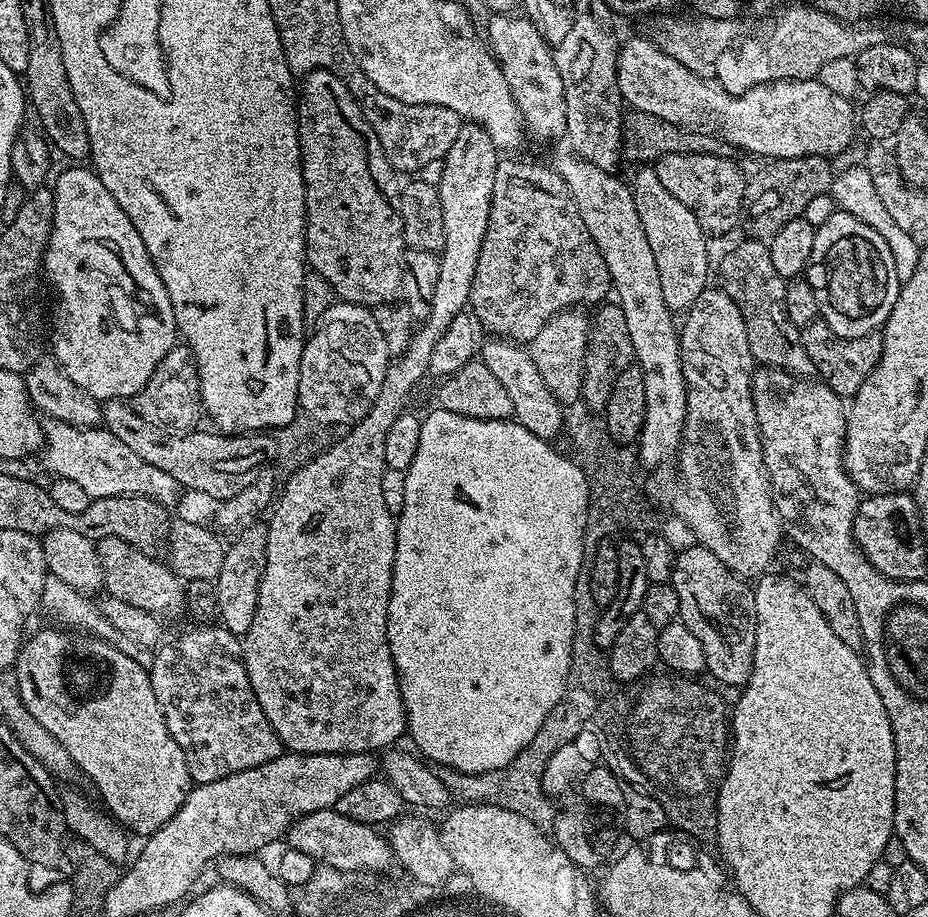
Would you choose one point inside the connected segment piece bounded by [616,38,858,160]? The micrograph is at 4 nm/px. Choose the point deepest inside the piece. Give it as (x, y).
(783, 119)

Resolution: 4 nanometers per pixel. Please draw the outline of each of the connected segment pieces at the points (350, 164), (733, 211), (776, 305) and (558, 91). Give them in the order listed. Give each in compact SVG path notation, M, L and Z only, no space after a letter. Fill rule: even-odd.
M315 68L303 77L304 89L298 92L298 115L296 117L296 129L300 135L300 165L302 166L302 178L304 179L304 193L306 194L306 246L304 254L306 264L311 271L322 274L330 286L334 286L337 297L346 304L363 304L365 306L375 306L377 304L393 303L401 295L400 283L402 282L401 259L406 247L404 243L404 223L400 217L397 205L392 204L384 197L384 192L380 189L378 181L372 177L372 168L368 165L368 159L374 152L375 136L367 130L364 116L360 113L360 104L352 97L350 90L344 84L341 76L335 72L329 72L327 68Z
M670 154L655 161L654 167L662 186L698 218L705 233L713 237L737 227L744 207L746 172L736 165L735 159L727 160L710 154Z
M744 238L720 260L720 280L718 286L742 310L746 322L746 338L750 338L750 354L757 365L769 368L781 368L795 376L805 378L813 375L810 354L802 346L801 329L786 314L784 290L785 277L774 270L767 243L760 238Z
M489 15L486 21L487 43L506 78L506 86L510 86L510 94L522 114L525 129L531 135L533 132L540 140L561 139L566 126L566 98L562 90L560 71L548 49L548 43L544 41L536 25L527 15L516 15Z

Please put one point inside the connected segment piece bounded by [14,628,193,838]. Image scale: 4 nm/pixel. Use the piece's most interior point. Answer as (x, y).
(99, 702)

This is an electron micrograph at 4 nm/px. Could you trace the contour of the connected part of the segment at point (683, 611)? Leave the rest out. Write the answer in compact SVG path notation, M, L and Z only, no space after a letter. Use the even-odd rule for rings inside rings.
M691 546L692 548L684 548L675 553L672 561L672 584L674 590L678 594L678 606L680 607L679 619L688 627L694 634L694 638L698 638L702 642L702 654L708 657L708 664L711 664L714 678L717 685L724 686L729 684L730 687L739 689L741 686L747 684L750 674L752 673L752 663L754 662L754 630L756 629L756 611L754 610L754 591L751 587L748 588L741 577L735 576L727 566L718 560L716 555L713 554L708 548L701 548L699 546Z

